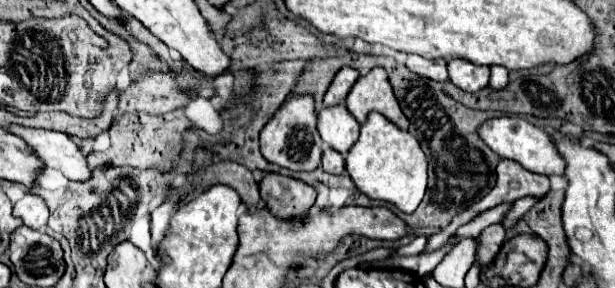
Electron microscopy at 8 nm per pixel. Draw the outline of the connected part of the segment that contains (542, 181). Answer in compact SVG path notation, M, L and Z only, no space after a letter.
M502 159L496 171L498 171L496 187L484 199L480 199L476 205L472 205L466 213L456 215L446 229L456 231L460 225L472 221L476 215L480 215L480 213L484 213L484 211L488 211L500 203L514 203L516 199L522 199L522 197L544 199L550 191L550 179L548 177L526 171L516 161Z

